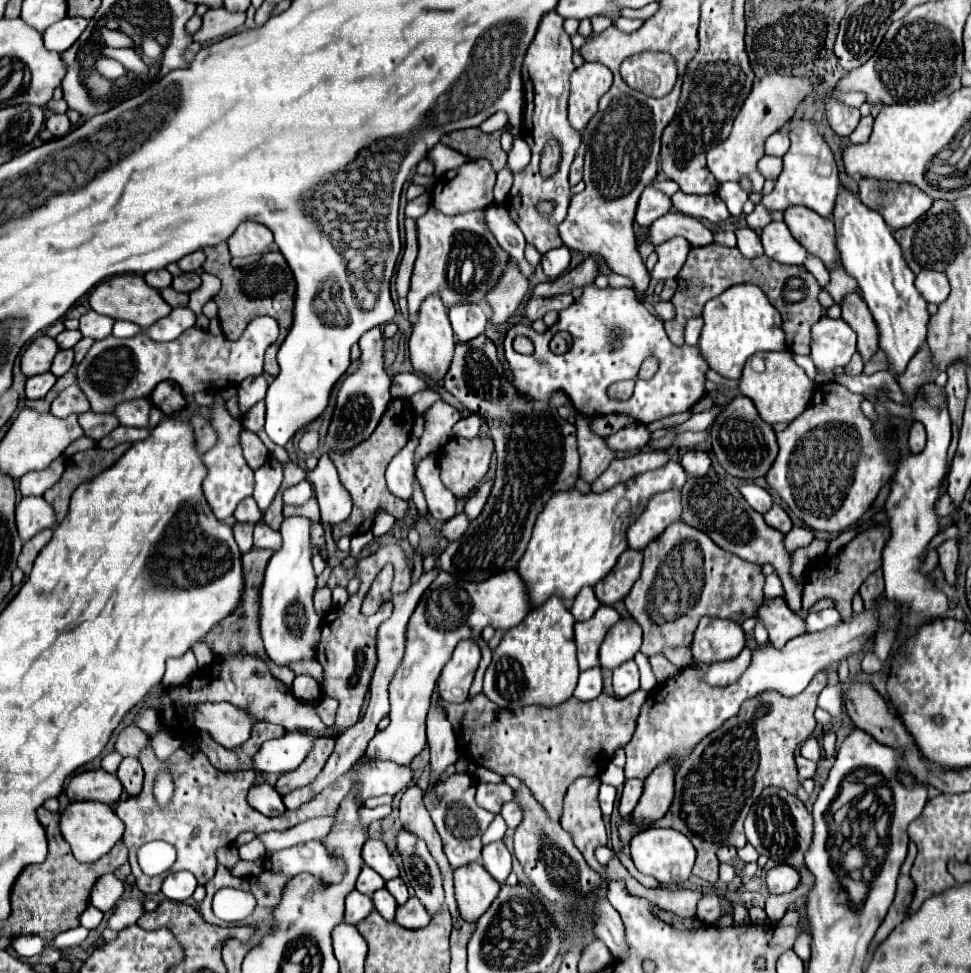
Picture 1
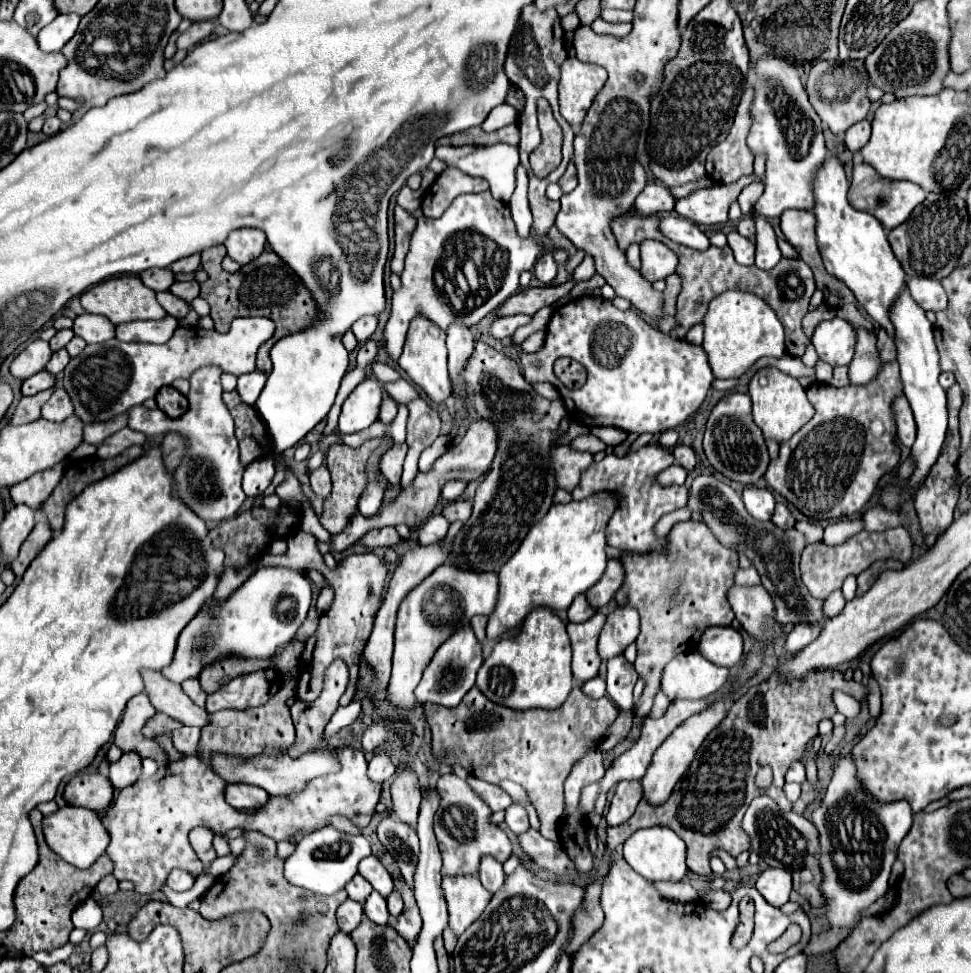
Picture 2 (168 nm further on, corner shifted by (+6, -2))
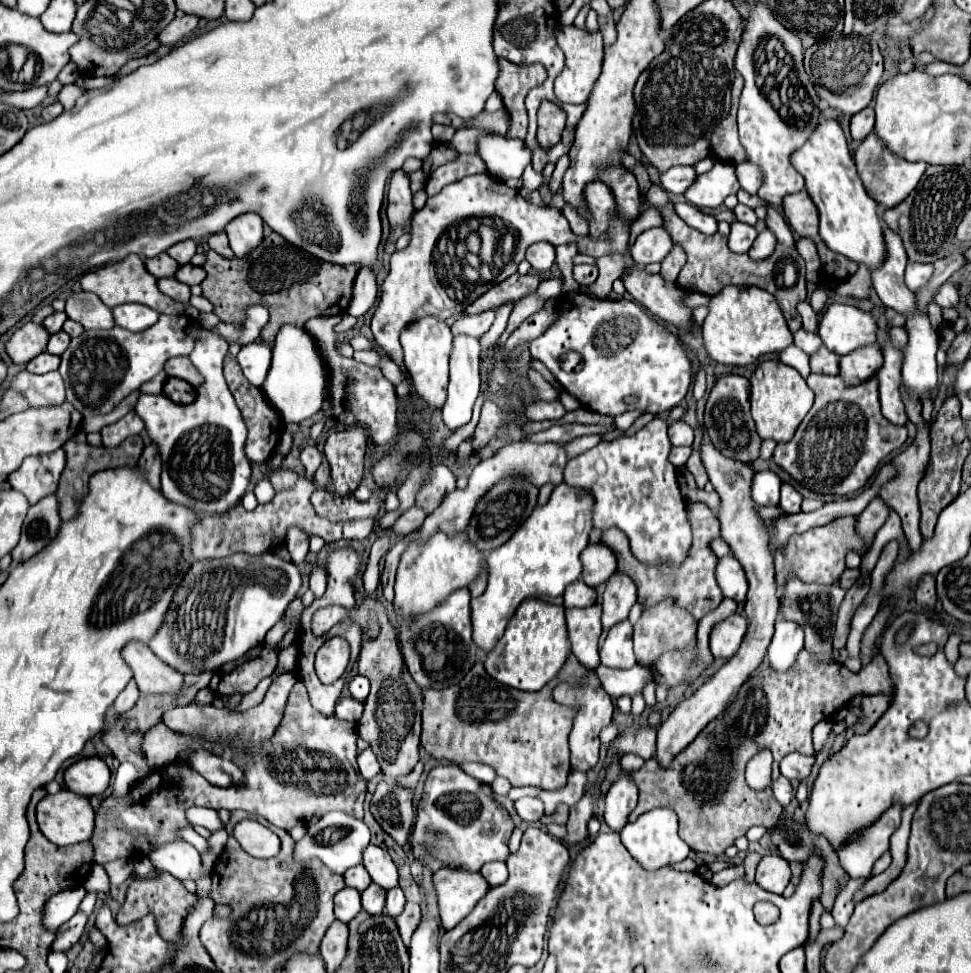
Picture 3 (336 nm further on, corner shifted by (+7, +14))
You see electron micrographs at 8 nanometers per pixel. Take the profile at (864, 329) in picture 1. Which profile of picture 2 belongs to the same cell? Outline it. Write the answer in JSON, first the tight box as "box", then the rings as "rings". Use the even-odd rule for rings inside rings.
{"box":[849,328,883,386],"rings":[[[857,328],[857,348],[849,364],[849,382],[853,386],[865,386],[881,372],[883,362],[875,346],[875,334]]]}

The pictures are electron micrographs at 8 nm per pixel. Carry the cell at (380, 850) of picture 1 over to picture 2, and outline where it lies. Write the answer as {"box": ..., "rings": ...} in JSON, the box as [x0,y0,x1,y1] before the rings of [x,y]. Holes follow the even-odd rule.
{"box":[359,856,393,898],"rings":[[[367,856],[361,860],[359,864],[359,874],[363,878],[367,878],[367,882],[383,896],[387,898],[393,892],[393,880],[389,876],[389,872],[385,870],[385,866],[375,858],[375,856]]]}

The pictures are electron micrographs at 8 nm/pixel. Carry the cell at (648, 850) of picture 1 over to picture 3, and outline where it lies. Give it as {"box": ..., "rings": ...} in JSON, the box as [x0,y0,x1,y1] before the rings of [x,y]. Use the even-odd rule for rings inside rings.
{"box":[620,808,690,870],"rings":[[[656,808],[656,810],[644,812],[636,822],[628,822],[622,828],[620,838],[622,838],[622,844],[626,846],[626,850],[646,870],[658,870],[662,866],[670,866],[674,862],[682,862],[690,854],[690,848],[678,836],[678,816],[670,808]]]}

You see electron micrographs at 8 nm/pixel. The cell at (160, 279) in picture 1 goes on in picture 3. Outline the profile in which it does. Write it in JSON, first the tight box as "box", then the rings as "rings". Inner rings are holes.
{"box":[144,252,178,278],"rings":[[[166,252],[154,256],[154,258],[146,258],[144,260],[148,272],[156,278],[168,278],[168,276],[174,276],[176,270],[178,270],[178,262],[172,260]]]}

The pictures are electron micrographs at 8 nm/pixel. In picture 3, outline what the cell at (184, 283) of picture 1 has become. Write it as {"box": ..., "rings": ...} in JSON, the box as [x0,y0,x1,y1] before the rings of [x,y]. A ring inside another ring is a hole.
{"box":[176,264,206,286],"rings":[[[184,264],[184,266],[180,266],[178,272],[176,272],[176,280],[184,282],[184,284],[188,284],[188,286],[192,286],[192,284],[200,284],[200,282],[204,280],[204,276],[206,276],[204,268],[200,268],[200,266],[192,266],[192,264]]]}

